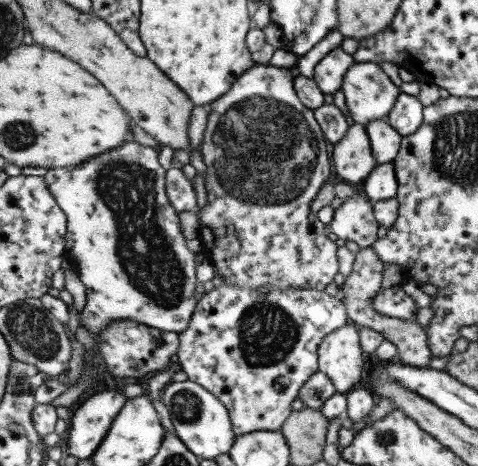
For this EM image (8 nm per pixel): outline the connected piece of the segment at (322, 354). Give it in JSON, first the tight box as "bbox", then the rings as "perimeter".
{"bbox":[319,324,366,393],"perimeter":[[[348,324],[328,334],[319,348],[319,370],[325,372],[332,379],[338,393],[348,393],[354,384],[363,383],[362,375],[366,368],[364,350],[361,346],[360,327]]]}

